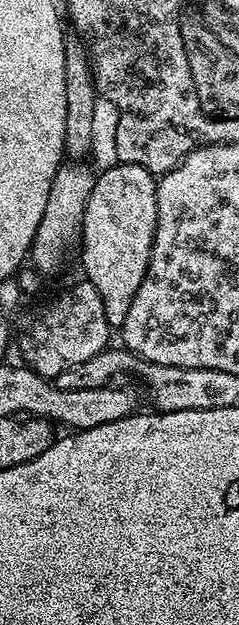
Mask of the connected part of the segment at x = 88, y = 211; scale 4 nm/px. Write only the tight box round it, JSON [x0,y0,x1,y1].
[81,165,157,327]

